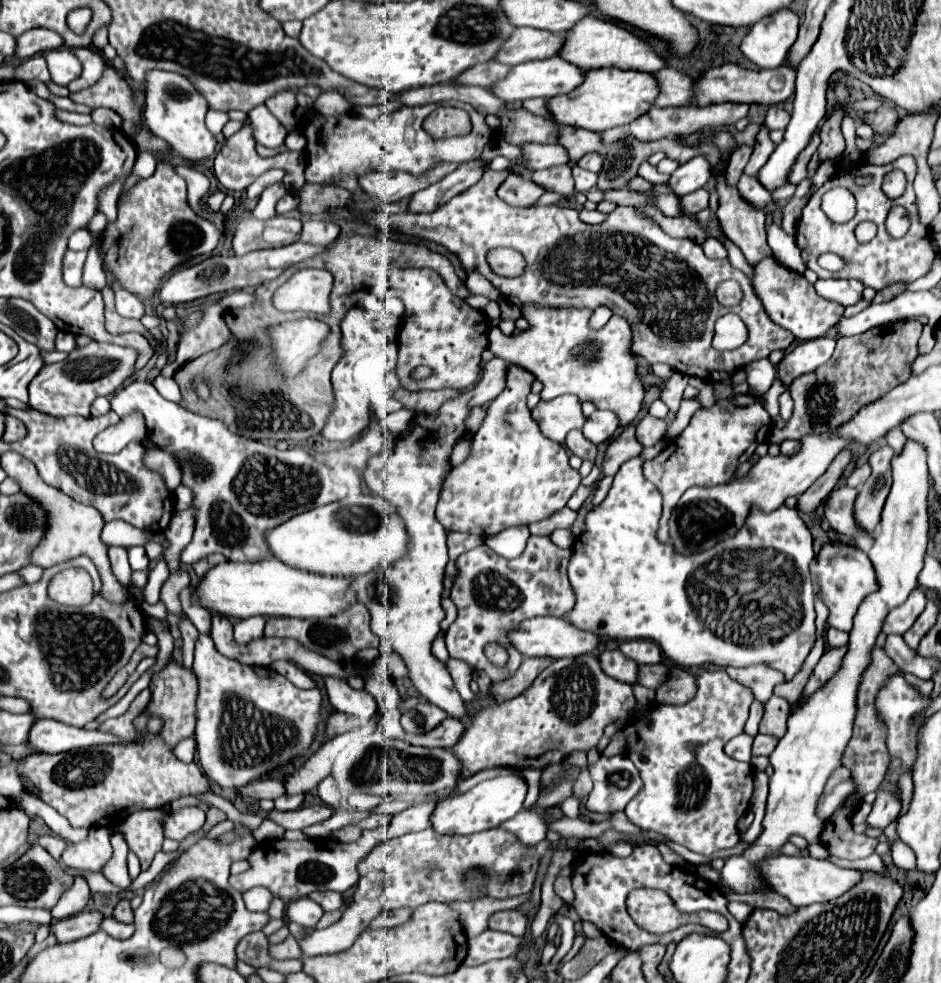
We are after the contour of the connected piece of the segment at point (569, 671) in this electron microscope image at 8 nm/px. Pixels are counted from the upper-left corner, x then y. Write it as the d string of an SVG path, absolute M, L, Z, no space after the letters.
M594 654L574 656L574 658L560 658L554 660L538 678L536 682L522 692L520 696L504 702L504 704L490 704L476 712L470 718L470 724L456 746L450 750L458 756L462 764L460 780L480 772L484 768L514 768L514 770L528 770L528 768L546 768L546 764L558 764L570 756L574 750L590 750L598 744L604 734L606 724L628 718L636 706L636 698L632 694L632 686L620 680L606 676L600 668L600 662Z

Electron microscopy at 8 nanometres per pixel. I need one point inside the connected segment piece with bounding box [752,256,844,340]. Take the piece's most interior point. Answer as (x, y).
(790, 301)

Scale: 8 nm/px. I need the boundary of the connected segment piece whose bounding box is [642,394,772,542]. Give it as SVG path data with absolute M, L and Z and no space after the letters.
M742 394L742 396L732 396L732 398L726 398L726 400L716 400L716 404L710 406L710 408L698 408L694 412L688 428L678 438L674 438L656 458L644 462L644 468L642 468L646 480L650 480L662 492L662 498L664 498L662 520L658 524L658 540L668 542L666 520L670 518L670 510L674 508L674 504L680 500L680 496L690 486L716 486L716 484L730 482L738 464L746 462L754 454L754 450L760 442L766 442L770 430L772 430L772 418L764 410L762 400L752 396L752 394Z

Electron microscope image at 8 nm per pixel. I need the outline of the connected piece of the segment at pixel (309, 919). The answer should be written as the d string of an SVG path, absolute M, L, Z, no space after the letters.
M298 898L286 906L286 918L300 926L316 926L322 918L322 908L310 898Z

